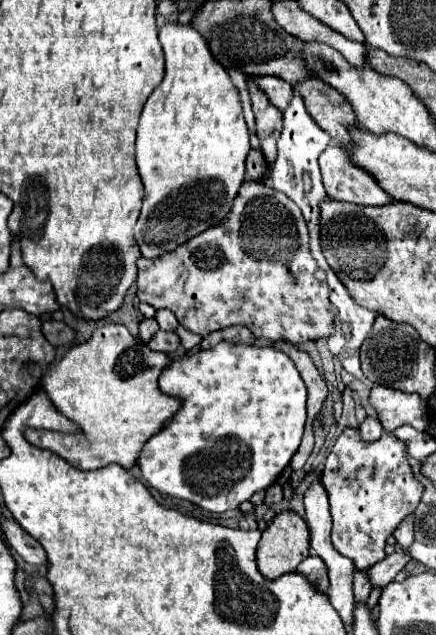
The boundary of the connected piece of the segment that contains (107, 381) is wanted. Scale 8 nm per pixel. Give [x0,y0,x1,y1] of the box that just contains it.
[24,326,180,470]

